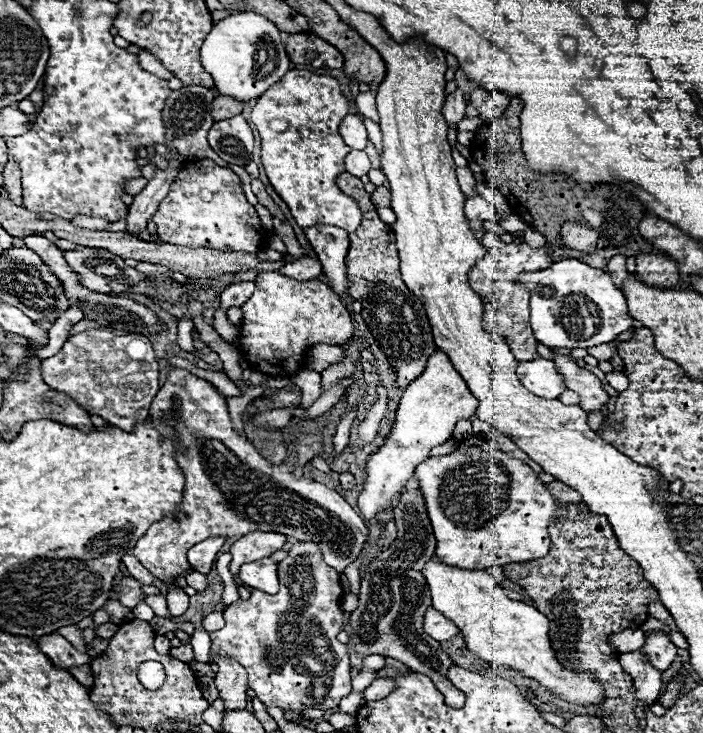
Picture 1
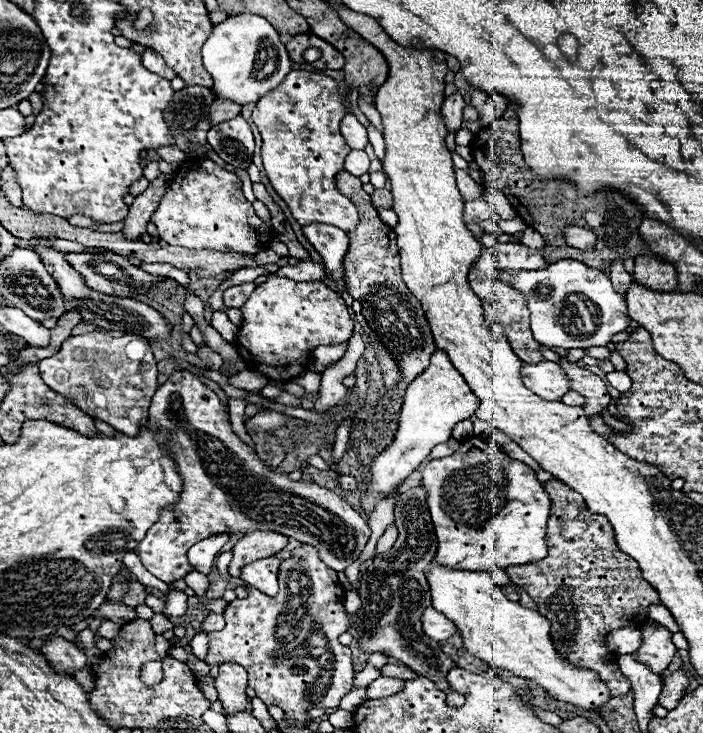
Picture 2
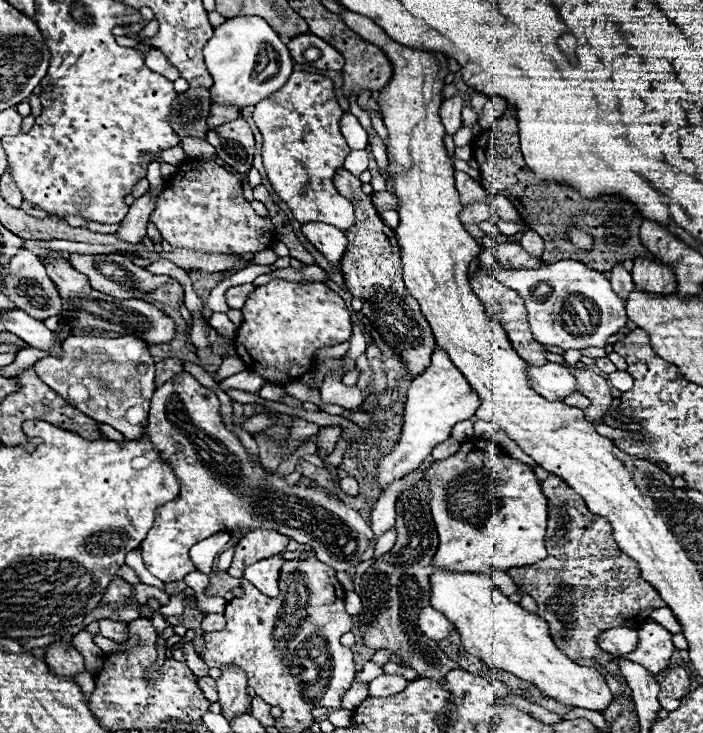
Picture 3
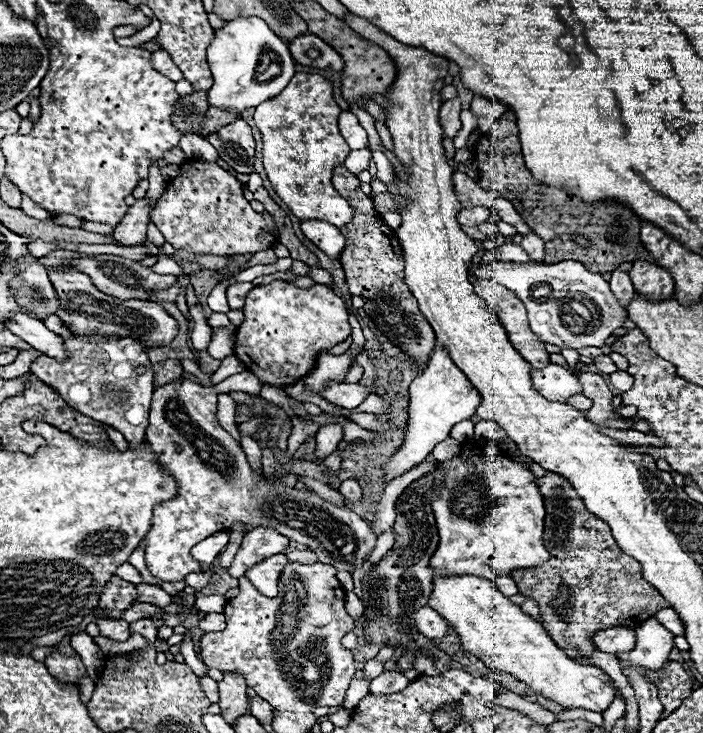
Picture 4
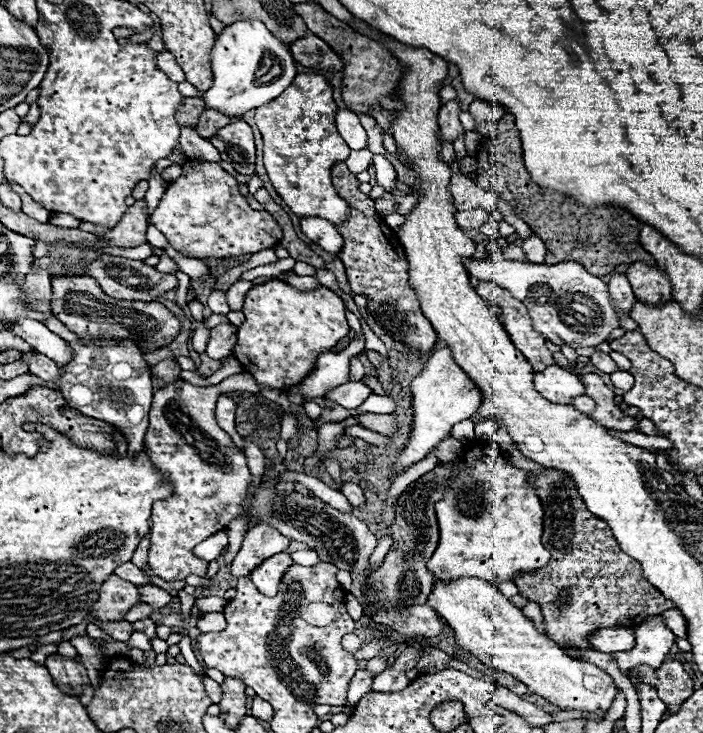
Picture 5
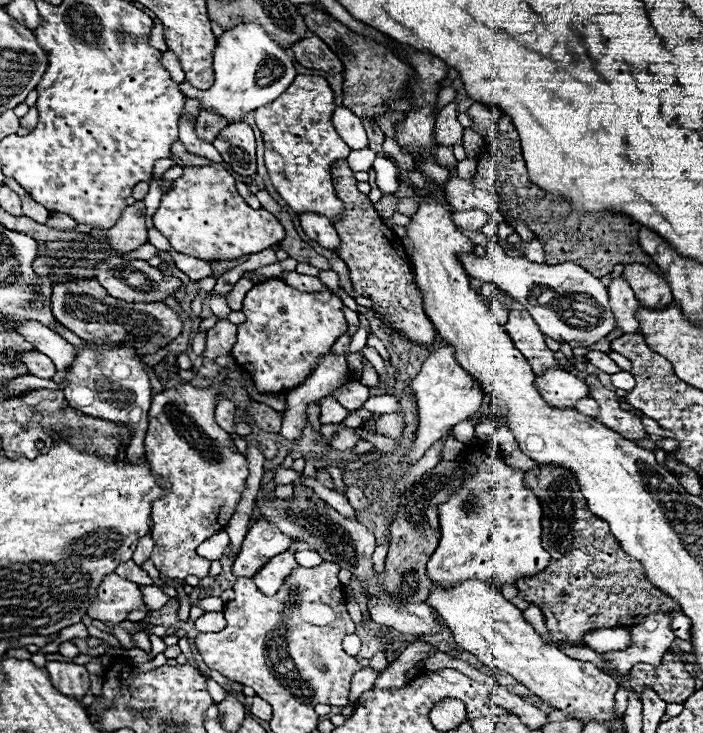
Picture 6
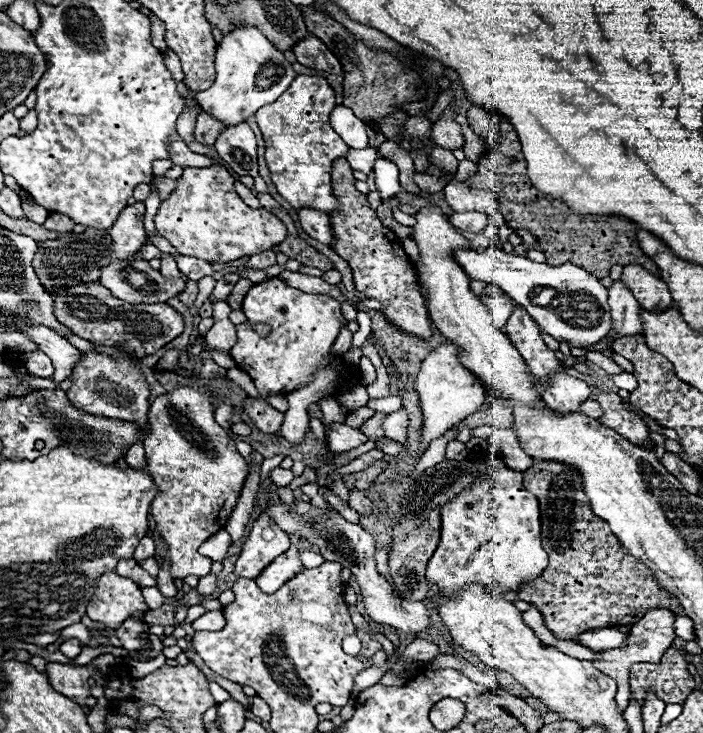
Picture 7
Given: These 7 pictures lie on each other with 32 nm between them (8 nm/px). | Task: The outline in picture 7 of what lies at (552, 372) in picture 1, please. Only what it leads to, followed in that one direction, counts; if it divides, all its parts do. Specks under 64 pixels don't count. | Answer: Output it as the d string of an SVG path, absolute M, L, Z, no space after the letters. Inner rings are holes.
M554 372L548 376L542 400L556 412L578 412L580 400L590 398L590 386L566 372Z

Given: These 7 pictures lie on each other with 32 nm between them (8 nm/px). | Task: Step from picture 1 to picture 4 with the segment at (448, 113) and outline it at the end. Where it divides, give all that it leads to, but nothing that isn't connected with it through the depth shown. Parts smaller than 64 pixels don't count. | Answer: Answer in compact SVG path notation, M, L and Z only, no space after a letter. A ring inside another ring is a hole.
M452 98L452 100L446 100L442 104L442 108L440 108L440 124L444 128L444 136L454 138L458 134L458 130L462 128L460 110L462 110L460 98Z

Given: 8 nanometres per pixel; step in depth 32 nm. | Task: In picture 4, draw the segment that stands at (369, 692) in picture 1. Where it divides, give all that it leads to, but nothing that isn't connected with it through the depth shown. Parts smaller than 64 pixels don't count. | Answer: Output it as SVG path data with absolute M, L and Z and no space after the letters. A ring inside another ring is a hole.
M382 672L380 676L376 676L370 682L370 692L376 694L376 696L378 694L386 696L386 694L400 692L406 686L408 686L408 678L404 678L404 674L400 674L400 672Z

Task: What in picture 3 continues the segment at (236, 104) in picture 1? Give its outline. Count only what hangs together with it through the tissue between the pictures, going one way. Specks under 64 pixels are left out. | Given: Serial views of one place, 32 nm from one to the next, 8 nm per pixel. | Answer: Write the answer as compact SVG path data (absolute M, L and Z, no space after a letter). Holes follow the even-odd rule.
M212 104L208 114L208 126L216 128L220 124L226 124L228 120L234 120L236 116L240 116L240 108L226 106L226 104Z

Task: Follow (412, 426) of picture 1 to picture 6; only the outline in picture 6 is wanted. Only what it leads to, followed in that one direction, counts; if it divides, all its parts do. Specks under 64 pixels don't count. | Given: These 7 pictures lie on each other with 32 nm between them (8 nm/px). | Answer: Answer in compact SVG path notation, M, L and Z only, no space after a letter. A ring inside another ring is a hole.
M442 346L426 358L420 374L412 380L412 390L416 396L418 428L414 432L410 450L406 450L406 454L402 456L404 464L418 462L434 442L448 436L454 424L476 414L484 400L484 392L480 390L480 384L476 384L476 380L472 380L472 376L468 376L464 368L460 368L460 364L456 364L452 346Z

